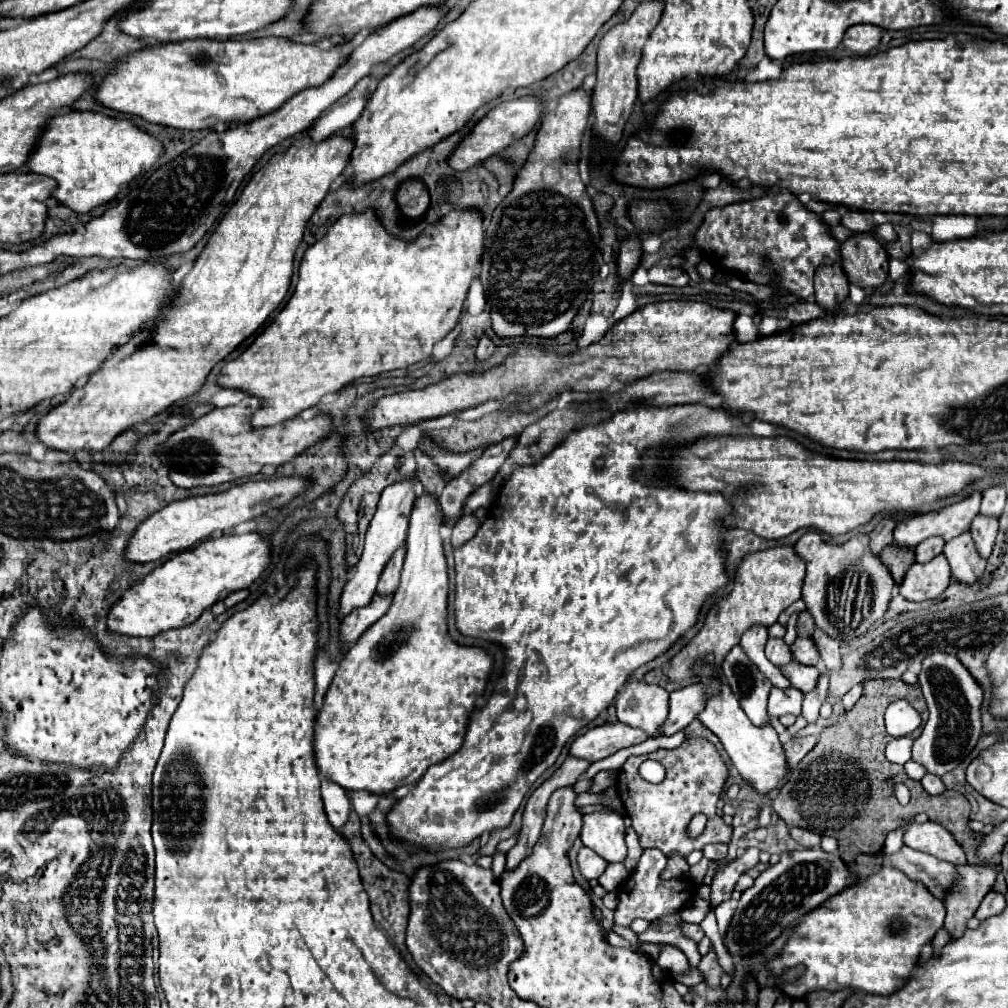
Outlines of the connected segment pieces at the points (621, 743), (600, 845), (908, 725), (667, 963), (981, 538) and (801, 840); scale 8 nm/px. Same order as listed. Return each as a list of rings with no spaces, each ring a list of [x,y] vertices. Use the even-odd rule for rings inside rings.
[[[605,723],[601,727],[593,727],[587,733],[579,735],[571,747],[569,755],[577,759],[587,759],[587,761],[599,761],[623,747],[637,745],[645,741],[647,735],[641,729],[633,729],[625,723]]]
[[[595,811],[583,817],[581,841],[607,863],[623,863],[627,857],[625,823],[613,811]]]
[[[891,703],[885,711],[885,727],[891,737],[909,735],[921,725],[919,713],[909,703]]]
[[[667,945],[661,949],[657,965],[663,971],[669,971],[671,975],[685,975],[691,969],[689,961],[685,959],[685,953],[681,949],[677,949],[675,945]]]
[[[977,515],[973,525],[971,525],[971,537],[975,541],[979,555],[983,559],[987,559],[991,555],[991,549],[993,549],[995,537],[997,537],[997,519]]]
[[[791,827],[791,837],[793,837],[799,845],[803,845],[803,847],[817,847],[819,841],[821,841],[821,837],[819,837],[817,833],[811,833],[811,831],[801,829],[801,827]]]

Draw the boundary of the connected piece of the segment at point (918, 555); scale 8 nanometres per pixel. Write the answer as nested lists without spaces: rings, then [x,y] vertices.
[[[929,537],[923,543],[919,543],[915,547],[915,559],[917,559],[917,563],[929,563],[933,557],[937,557],[941,553],[943,545],[945,545],[945,541],[941,537]]]

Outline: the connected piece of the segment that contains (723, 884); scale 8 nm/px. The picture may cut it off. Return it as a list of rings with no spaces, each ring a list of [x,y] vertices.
[[[755,847],[747,849],[741,857],[733,859],[733,861],[717,863],[717,871],[715,871],[715,877],[711,883],[711,907],[729,899],[739,875],[745,873],[747,869],[755,867],[757,863],[759,863],[759,849],[755,849]]]

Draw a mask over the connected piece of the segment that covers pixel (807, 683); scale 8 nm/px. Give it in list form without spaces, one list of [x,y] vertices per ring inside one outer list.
[[[797,661],[787,663],[785,667],[781,667],[781,673],[791,681],[791,685],[803,693],[813,691],[821,671],[817,667],[809,667],[809,665],[801,665]]]

